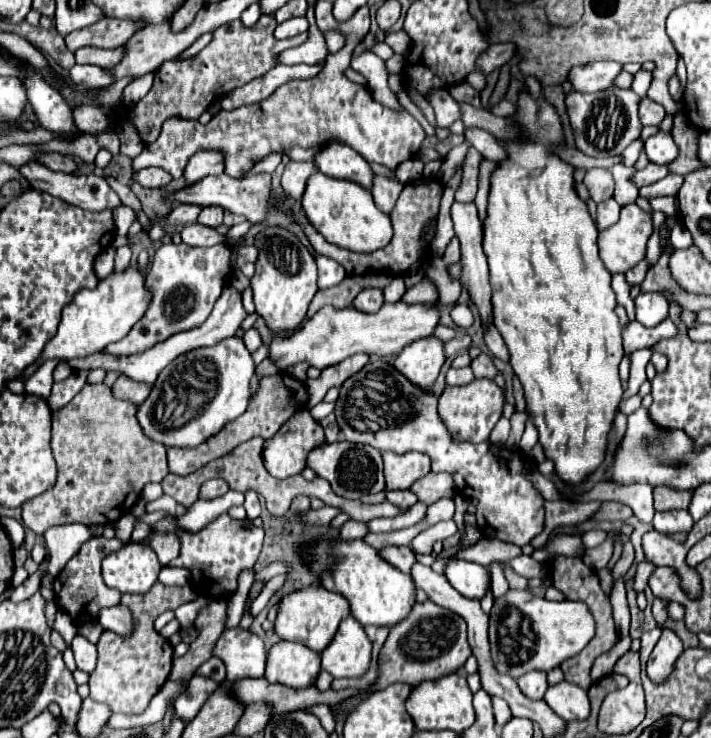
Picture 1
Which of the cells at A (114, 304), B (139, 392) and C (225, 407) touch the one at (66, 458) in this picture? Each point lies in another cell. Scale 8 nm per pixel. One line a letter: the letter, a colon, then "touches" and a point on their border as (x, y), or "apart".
A: apart
B: touches (122, 399)
C: touches (144, 433)

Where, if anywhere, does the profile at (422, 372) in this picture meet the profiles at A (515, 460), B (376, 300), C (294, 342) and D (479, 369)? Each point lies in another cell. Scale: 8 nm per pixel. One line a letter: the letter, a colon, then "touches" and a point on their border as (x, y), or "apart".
A: touches (407, 378)
B: apart
C: touches (410, 343)
D: apart

